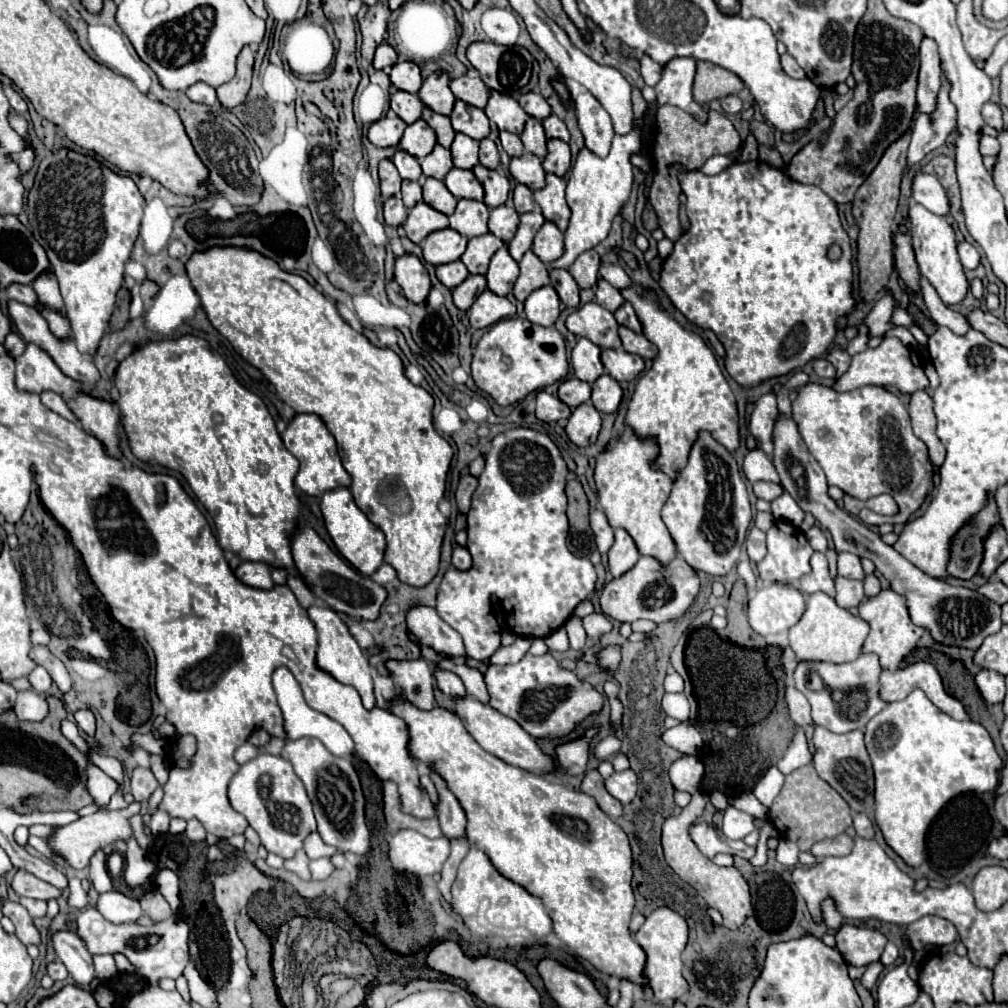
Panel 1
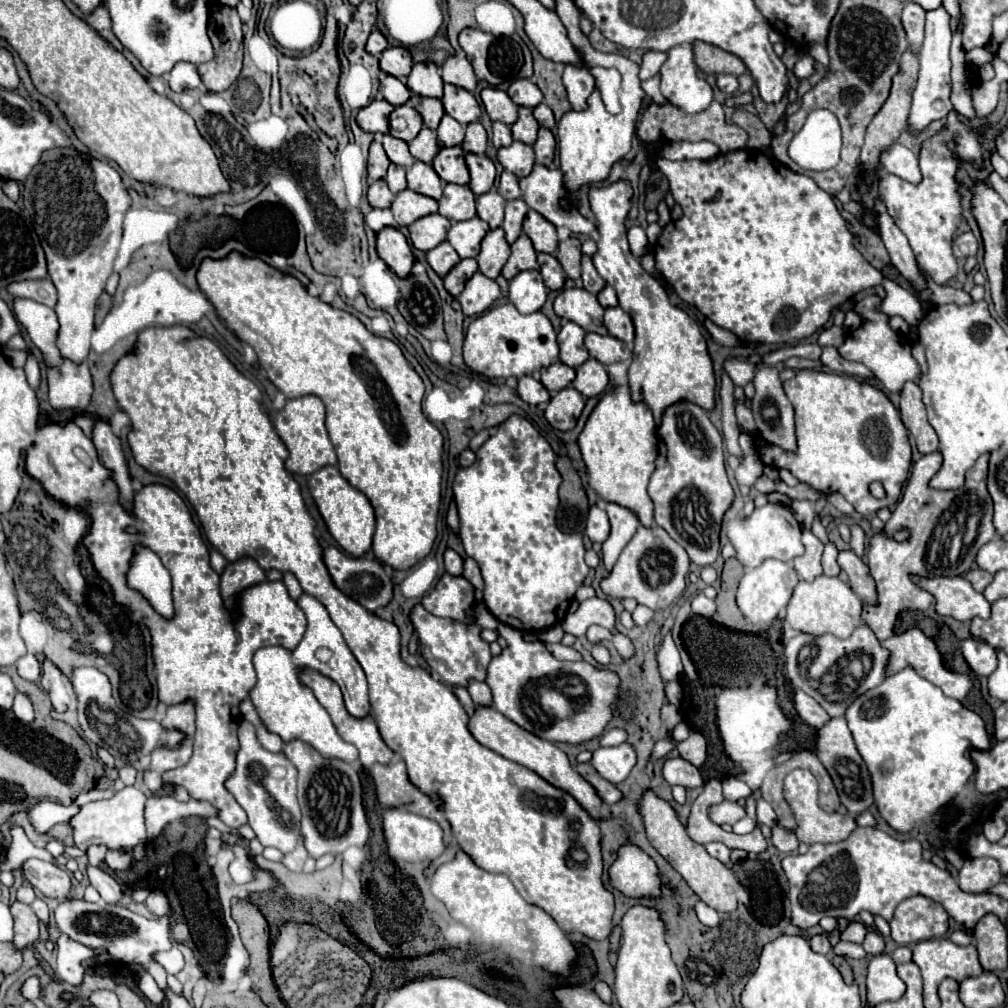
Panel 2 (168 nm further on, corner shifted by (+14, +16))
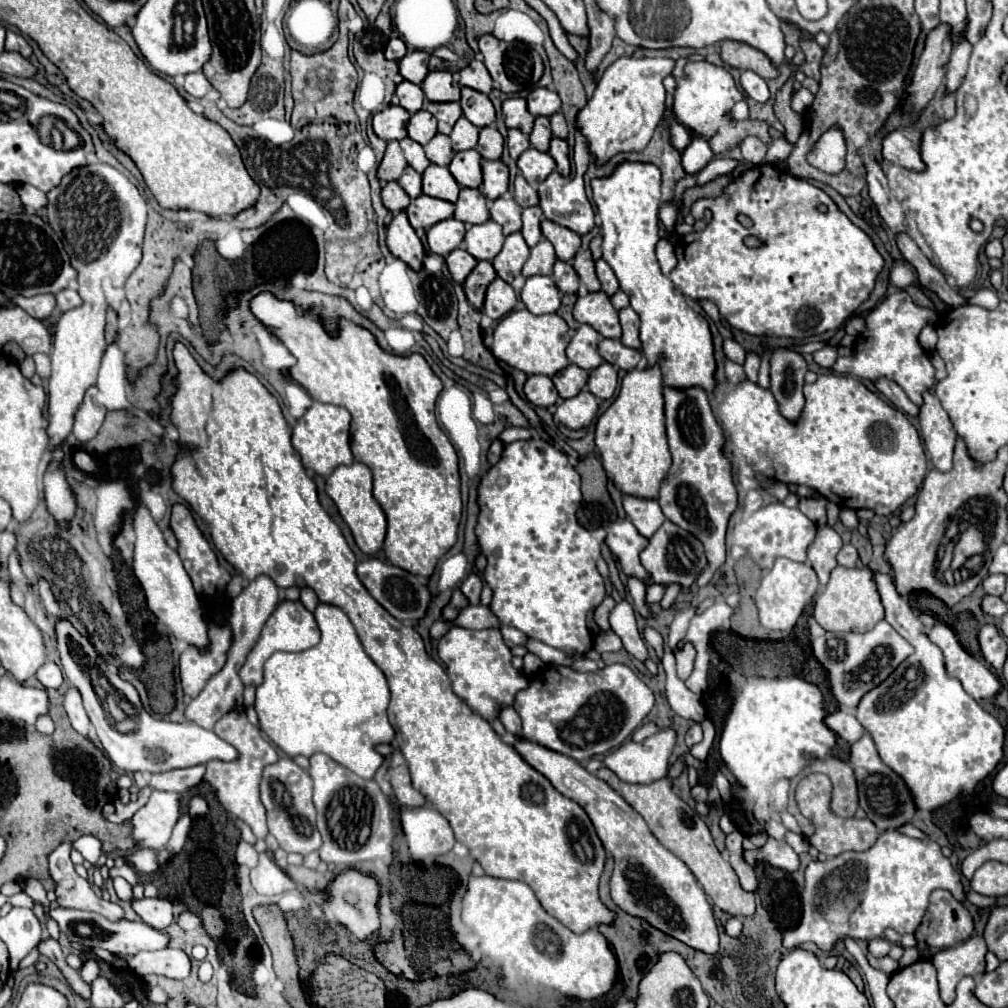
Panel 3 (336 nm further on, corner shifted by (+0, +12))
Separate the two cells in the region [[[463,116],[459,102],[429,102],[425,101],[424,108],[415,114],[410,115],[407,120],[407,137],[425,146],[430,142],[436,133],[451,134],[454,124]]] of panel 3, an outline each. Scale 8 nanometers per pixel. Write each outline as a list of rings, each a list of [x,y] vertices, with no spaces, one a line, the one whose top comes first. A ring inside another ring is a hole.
[[[429,102],[424,108],[437,120],[437,133],[451,134],[454,124],[463,116],[459,102]]]
[[[423,108],[419,112],[410,115],[407,120],[407,137],[425,146],[437,133],[437,120]]]

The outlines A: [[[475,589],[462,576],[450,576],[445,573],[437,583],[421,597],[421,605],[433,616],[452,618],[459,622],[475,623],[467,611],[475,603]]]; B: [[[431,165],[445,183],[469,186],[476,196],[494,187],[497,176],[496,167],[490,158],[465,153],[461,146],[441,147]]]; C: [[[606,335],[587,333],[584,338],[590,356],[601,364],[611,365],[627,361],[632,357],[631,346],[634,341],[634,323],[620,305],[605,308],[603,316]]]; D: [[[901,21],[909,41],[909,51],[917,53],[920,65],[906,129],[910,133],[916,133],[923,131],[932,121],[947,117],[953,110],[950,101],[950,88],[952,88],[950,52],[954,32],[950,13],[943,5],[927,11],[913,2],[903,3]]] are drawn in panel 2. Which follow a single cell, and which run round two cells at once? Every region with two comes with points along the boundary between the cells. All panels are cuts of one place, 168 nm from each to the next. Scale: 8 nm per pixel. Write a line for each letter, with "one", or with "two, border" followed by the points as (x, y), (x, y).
A: one
B: two, border (465, 153), (464, 163), (468, 170), (467, 185)
C: two, border (607, 333), (621, 339), (630, 346)
D: two, border (927, 11), (924, 14), (924, 36), (917, 52)

